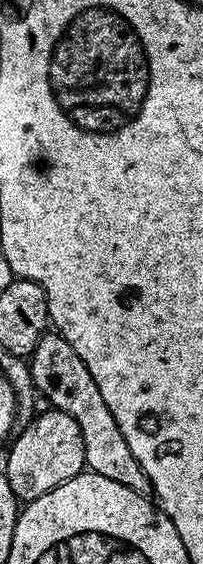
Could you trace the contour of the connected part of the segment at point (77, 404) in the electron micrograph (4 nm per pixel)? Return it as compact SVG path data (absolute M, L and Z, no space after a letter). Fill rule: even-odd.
M45 333L31 353L30 366L37 392L43 398L45 395L55 410L70 413L70 417L78 421L78 429L82 429L82 445L86 449L85 468L98 477L107 477L109 481L118 481L118 485L126 485L126 489L134 489L134 493L151 496L152 482L146 477L142 465L138 465L138 457L130 453L130 445L126 445L126 437L122 437L114 413L110 413L98 385L94 385L90 369L82 365L82 357L70 349L70 341L55 333Z

